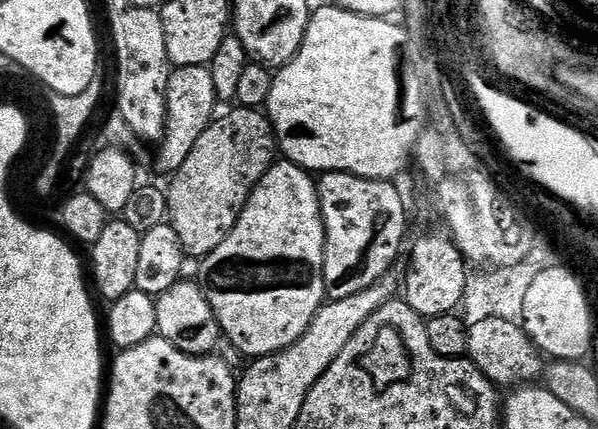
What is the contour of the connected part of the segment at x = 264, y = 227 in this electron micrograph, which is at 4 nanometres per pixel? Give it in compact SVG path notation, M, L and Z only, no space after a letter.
M280 160L271 166L266 175L260 179L258 187L249 195L249 199L245 203L233 231L229 231L225 243L221 243L221 247L217 247L217 251L213 251L209 256L202 258L200 264L203 265L199 269L200 275L203 276L201 278L203 293L209 299L213 311L217 315L222 336L226 340L228 337L247 356L247 359L268 357L274 353L280 353L283 349L288 349L293 343L297 343L297 339L301 339L301 335L307 333L309 323L313 323L317 311L323 308L325 304L327 288L323 282L324 251L325 227L323 226L323 209L319 206L319 186L316 178L308 170L302 169L299 165L294 165L292 161Z

